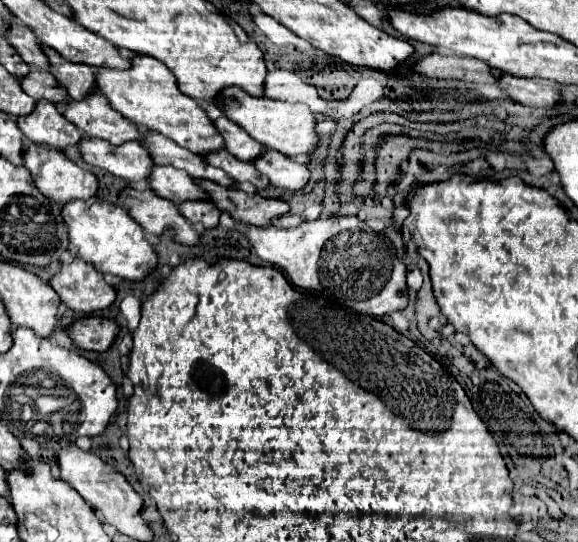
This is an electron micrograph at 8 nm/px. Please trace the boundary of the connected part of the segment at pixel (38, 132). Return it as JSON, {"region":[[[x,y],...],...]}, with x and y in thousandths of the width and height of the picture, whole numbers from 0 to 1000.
{"region":[[[67,188],[64,199],[50,214],[33,218],[29,229],[54,262],[102,280],[112,280],[116,269],[133,269],[140,258],[133,232],[102,210],[99,196],[88,188]]]}

